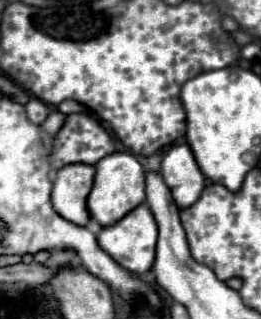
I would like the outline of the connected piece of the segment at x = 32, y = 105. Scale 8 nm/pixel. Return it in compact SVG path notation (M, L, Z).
M37 98L29 100L25 108L27 108L27 116L29 116L29 120L31 120L33 124L43 124L45 118L49 116L49 112L51 112L51 110L47 108L47 104L41 102L41 100L37 100Z

